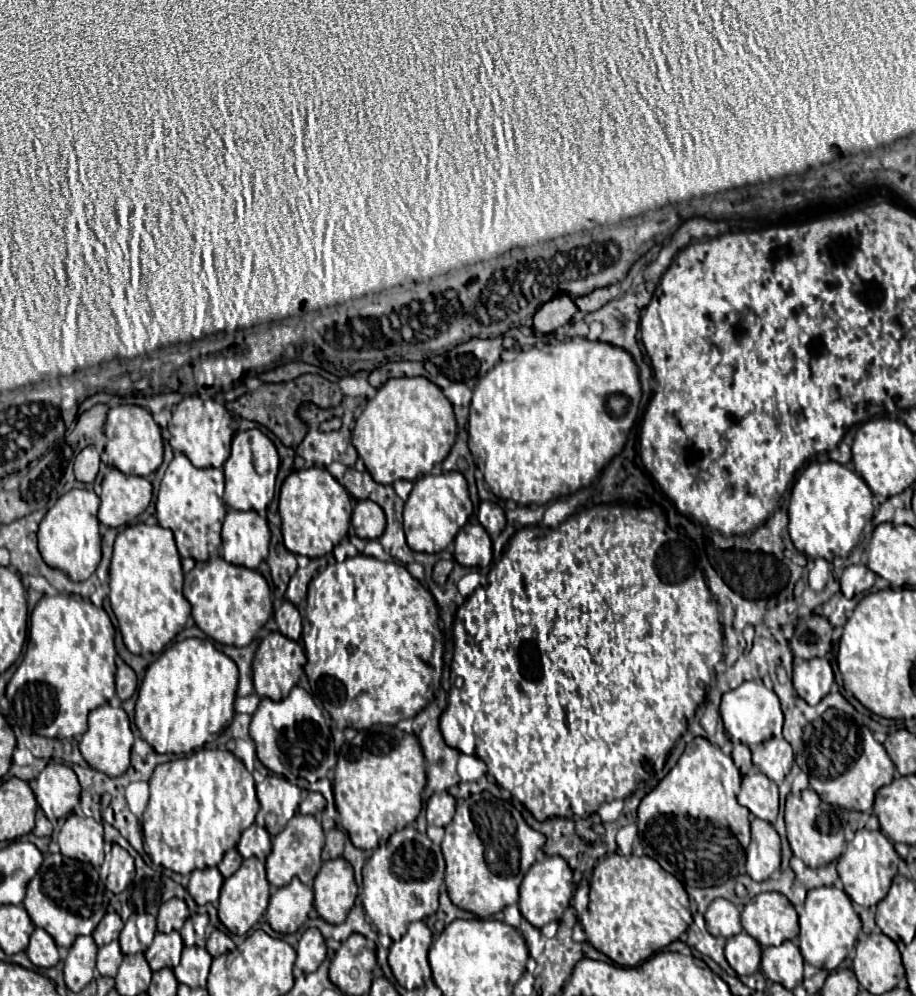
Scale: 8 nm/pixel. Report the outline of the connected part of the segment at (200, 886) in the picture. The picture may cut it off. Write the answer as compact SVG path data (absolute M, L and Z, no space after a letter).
M205 868L205 870L195 870L191 872L189 880L189 894L195 898L197 904L217 904L224 878L219 874L217 868Z

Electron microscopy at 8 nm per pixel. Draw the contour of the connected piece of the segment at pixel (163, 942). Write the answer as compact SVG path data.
M157 932L153 944L145 952L145 958L151 970L157 972L161 968L175 968L179 964L181 950L183 950L183 940L179 932L169 932L169 934Z

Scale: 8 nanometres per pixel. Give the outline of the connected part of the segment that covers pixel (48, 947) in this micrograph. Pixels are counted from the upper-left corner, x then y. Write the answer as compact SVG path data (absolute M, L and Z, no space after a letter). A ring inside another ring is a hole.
M35 928L31 942L27 946L27 956L39 968L51 968L59 962L57 944L43 928Z

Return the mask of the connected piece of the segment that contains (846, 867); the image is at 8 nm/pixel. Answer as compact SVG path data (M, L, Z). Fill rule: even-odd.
M857 830L853 840L847 842L845 854L841 854L837 862L837 872L843 882L843 888L847 896L861 906L875 906L877 902L887 896L891 888L891 880L897 874L897 864L899 864L899 854L895 852L891 840L881 832L881 830Z

